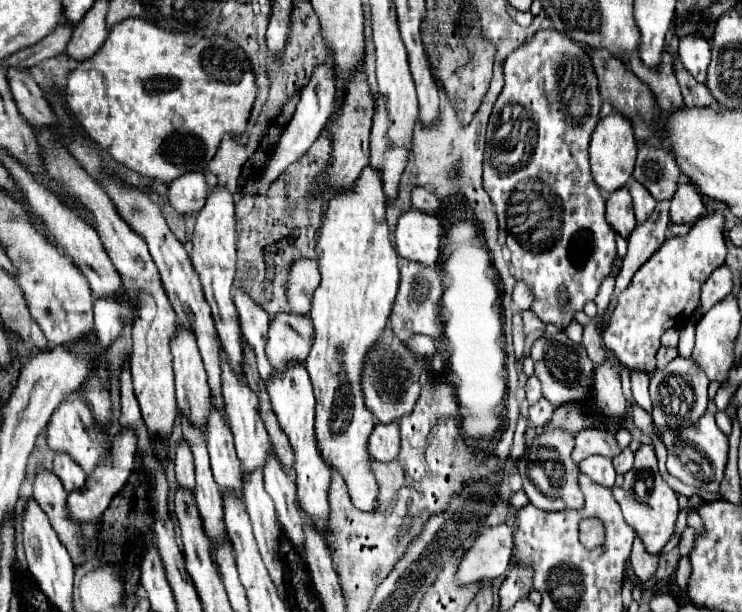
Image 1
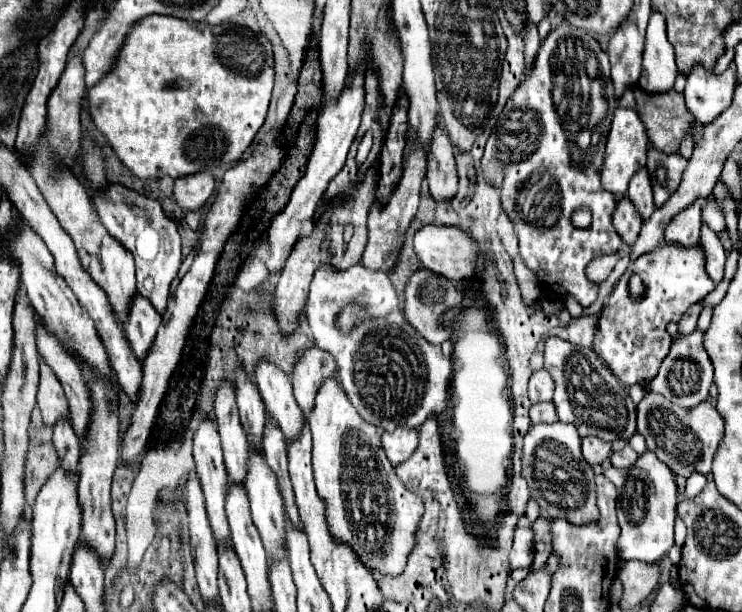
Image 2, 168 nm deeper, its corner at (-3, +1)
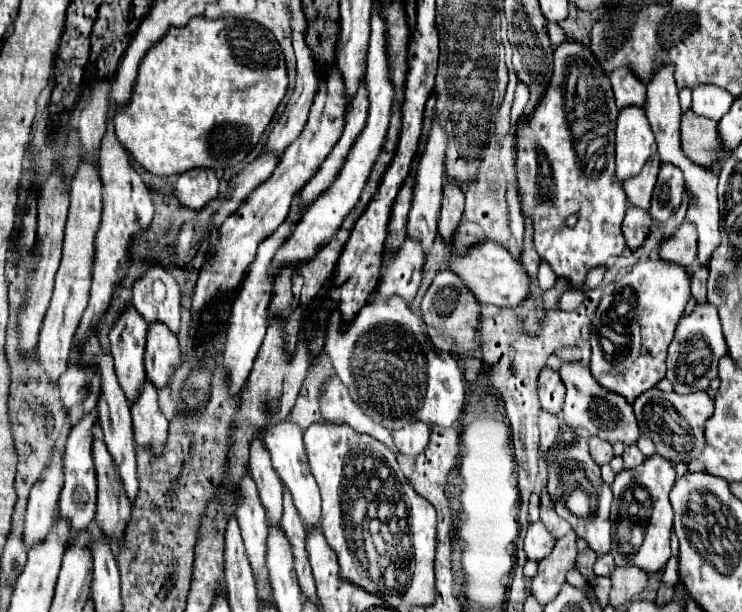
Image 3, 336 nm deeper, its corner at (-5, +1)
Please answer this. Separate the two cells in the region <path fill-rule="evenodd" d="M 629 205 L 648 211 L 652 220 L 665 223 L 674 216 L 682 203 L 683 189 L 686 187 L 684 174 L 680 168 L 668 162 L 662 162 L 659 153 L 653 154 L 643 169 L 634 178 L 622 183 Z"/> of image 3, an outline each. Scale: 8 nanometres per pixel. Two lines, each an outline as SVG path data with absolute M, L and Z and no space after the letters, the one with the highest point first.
M655 153L647 160L647 163L644 164L643 169L637 176L628 178L626 182L622 183L629 205L645 211L651 209L651 199L660 164L662 164L662 161L659 153Z
M662 162L653 190L651 209L648 211L651 219L665 223L674 216L682 203L684 187L686 183L681 169L674 164Z

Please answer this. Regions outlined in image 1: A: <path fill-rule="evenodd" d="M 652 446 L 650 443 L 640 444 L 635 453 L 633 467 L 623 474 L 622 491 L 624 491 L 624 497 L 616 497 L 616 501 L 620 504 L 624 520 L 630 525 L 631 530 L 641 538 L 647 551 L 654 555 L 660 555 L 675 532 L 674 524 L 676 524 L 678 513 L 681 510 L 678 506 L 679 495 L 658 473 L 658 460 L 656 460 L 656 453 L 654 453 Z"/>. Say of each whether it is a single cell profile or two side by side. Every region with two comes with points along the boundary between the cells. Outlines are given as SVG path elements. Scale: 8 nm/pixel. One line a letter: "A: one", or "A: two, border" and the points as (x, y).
A: one

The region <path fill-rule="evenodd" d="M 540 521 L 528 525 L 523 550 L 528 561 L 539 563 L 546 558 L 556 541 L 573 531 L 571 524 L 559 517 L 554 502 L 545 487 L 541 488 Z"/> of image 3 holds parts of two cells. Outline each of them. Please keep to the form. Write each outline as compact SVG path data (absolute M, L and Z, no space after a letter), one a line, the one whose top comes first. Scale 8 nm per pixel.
M545 487L541 488L540 494L540 522L543 522L548 533L552 534L552 537L558 541L563 538L563 536L570 534L570 532L573 531L573 527L571 527L571 524L569 524L567 520L559 517L556 508L554 508L552 497L550 497Z
M543 522L530 523L528 525L527 534L523 540L523 550L528 561L539 563L540 560L546 558L553 547L556 540L552 534L548 533Z

